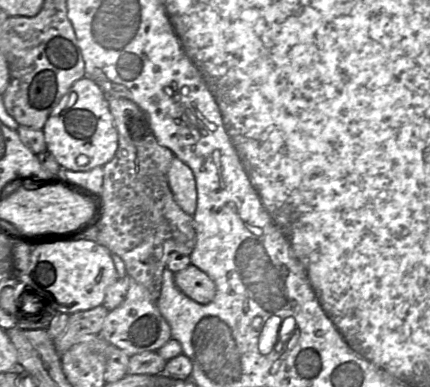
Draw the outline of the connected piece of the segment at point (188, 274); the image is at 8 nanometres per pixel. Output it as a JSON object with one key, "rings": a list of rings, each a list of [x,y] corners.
{"rings":[[[193,264],[174,273],[174,281],[183,294],[199,304],[206,305],[212,302],[215,297],[214,281]]]}

